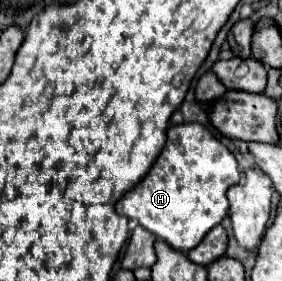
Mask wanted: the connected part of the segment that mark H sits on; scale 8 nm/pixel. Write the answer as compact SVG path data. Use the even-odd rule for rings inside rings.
M198 123L170 125L166 135L168 135L166 145L158 159L154 161L154 165L150 167L148 175L116 203L116 211L128 219L136 219L144 229L154 233L158 239L164 239L176 251L186 253L192 247L196 247L202 241L202 237L226 217L228 213L226 191L240 181L240 171L234 155L208 129L204 129Z

